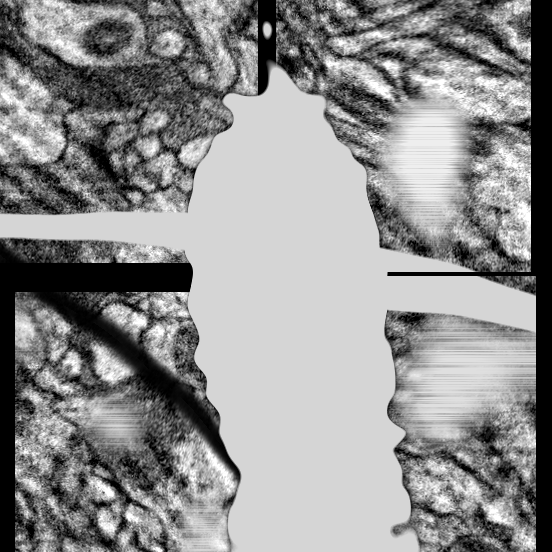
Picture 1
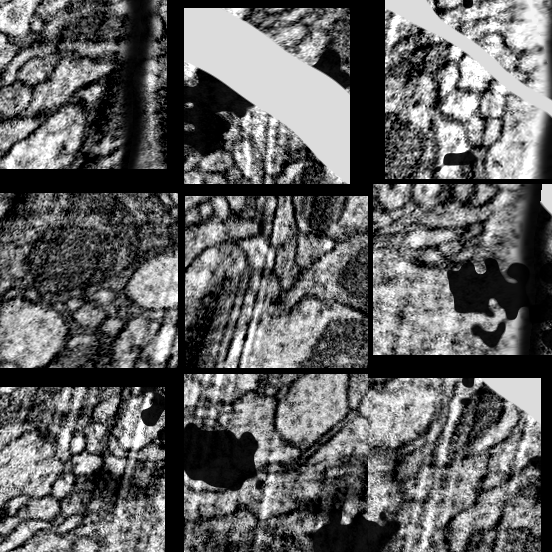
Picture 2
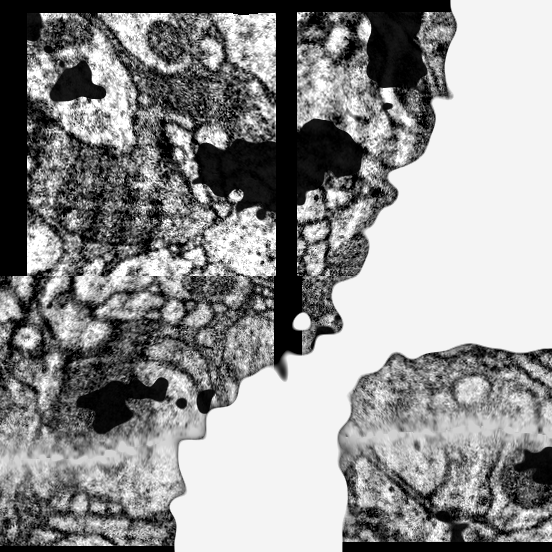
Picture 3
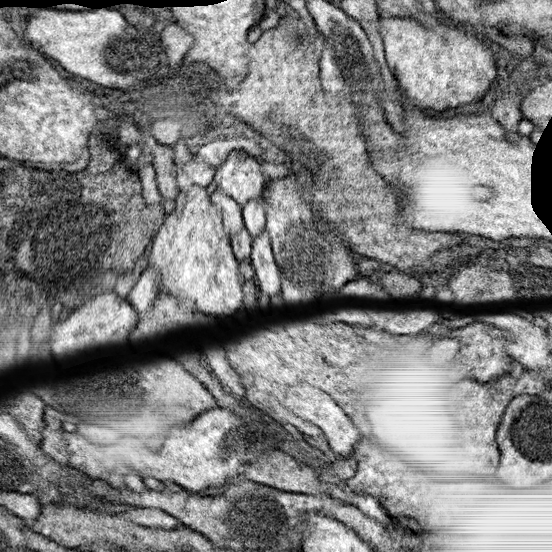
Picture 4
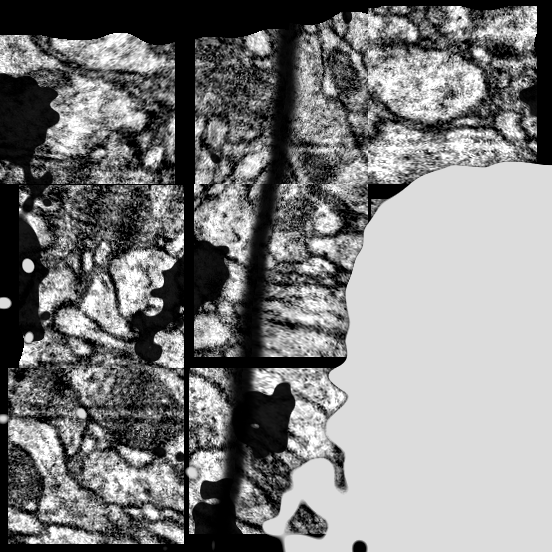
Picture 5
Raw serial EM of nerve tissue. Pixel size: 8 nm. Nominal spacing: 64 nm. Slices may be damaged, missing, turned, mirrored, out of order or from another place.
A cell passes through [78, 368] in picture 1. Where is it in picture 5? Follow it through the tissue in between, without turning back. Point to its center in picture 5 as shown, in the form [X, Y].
[80, 348]

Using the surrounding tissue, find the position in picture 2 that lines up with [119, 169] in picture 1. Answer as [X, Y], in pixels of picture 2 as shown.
[0, 207]

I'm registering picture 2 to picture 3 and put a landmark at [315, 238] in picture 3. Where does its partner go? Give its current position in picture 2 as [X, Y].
[458, 118]

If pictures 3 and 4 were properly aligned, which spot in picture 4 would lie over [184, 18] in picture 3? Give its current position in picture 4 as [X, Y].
[141, 21]

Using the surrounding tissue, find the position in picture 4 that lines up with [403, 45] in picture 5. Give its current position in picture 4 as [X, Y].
[419, 15]

